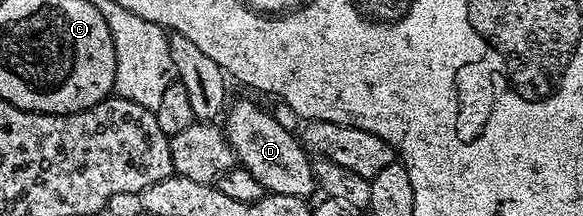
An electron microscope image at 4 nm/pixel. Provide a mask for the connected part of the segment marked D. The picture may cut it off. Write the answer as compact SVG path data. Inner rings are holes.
M238 101L224 113L224 132L228 143L234 149L234 156L241 168L247 169L260 183L266 193L296 195L307 199L316 193L314 166L311 154L302 147L301 140L294 137L269 113L254 101Z

